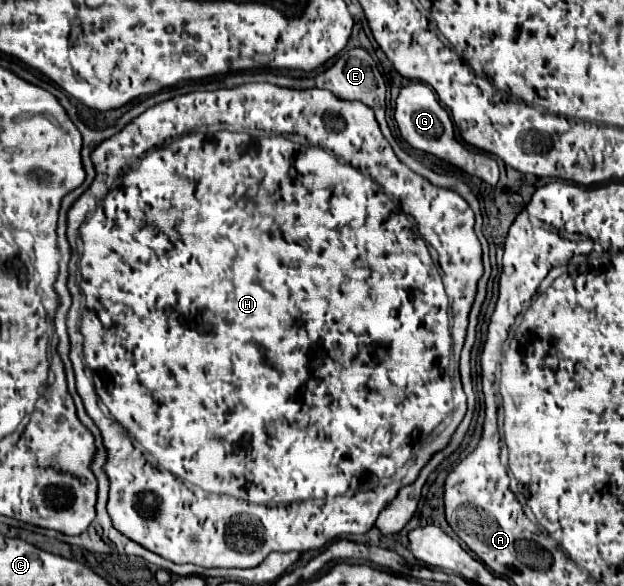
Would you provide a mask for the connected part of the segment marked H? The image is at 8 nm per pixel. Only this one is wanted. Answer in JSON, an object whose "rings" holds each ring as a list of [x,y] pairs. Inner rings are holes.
{"rings":[[[245,83],[245,85],[237,85],[237,87],[231,87],[231,89],[215,89],[215,91],[195,91],[195,93],[187,93],[187,95],[177,95],[177,97],[173,97],[173,99],[169,99],[169,101],[163,101],[163,103],[157,103],[157,105],[153,105],[153,107],[149,107],[149,109],[147,109],[147,111],[145,111],[145,113],[141,113],[141,115],[139,115],[139,117],[135,117],[135,119],[133,119],[133,121],[131,121],[131,123],[127,123],[127,125],[125,125],[125,127],[123,127],[123,129],[121,129],[121,131],[119,131],[119,133],[117,133],[117,135],[113,135],[113,137],[109,137],[109,139],[105,139],[105,141],[103,141],[103,143],[101,143],[101,145],[97,145],[97,151],[93,151],[93,165],[95,165],[95,171],[97,171],[97,175],[95,175],[95,181],[93,181],[93,183],[91,183],[91,187],[89,187],[89,189],[87,189],[87,191],[85,191],[85,193],[83,193],[83,195],[81,195],[81,197],[79,197],[79,199],[77,199],[77,201],[75,201],[75,203],[73,203],[73,205],[71,205],[71,209],[69,209],[69,211],[67,211],[67,239],[69,239],[69,245],[70,245],[70,246],[71,246],[71,247],[73,247],[73,254],[72,254],[72,257],[71,257],[71,260],[70,260],[70,261],[69,261],[69,279],[68,279],[68,281],[67,281],[67,283],[69,283],[69,285],[67,285],[67,289],[69,289],[69,293],[71,293],[71,299],[73,299],[73,303],[71,303],[71,309],[69,309],[69,313],[67,313],[67,331],[69,331],[69,341],[71,341],[71,351],[69,351],[69,359],[71,359],[71,363],[73,363],[73,371],[75,371],[75,385],[77,385],[77,393],[79,393],[79,397],[81,397],[81,399],[83,399],[83,407],[85,407],[85,411],[87,411],[87,415],[89,415],[89,417],[91,417],[91,419],[93,419],[93,421],[95,421],[95,425],[97,425],[97,427],[99,427],[99,431],[101,431],[101,437],[103,437],[103,445],[105,445],[105,449],[107,449],[107,461],[105,461],[105,465],[103,465],[103,471],[105,471],[105,475],[107,475],[107,479],[109,479],[109,501],[107,501],[107,511],[109,511],[109,517],[111,517],[111,519],[113,519],[113,527],[117,527],[117,531],[121,531],[121,533],[123,533],[123,535],[125,535],[125,537],[129,537],[129,539],[133,539],[133,541],[135,541],[135,543],[139,543],[139,545],[141,545],[141,547],[145,547],[145,549],[149,549],[149,551],[153,551],[153,553],[157,553],[157,555],[161,555],[161,557],[165,557],[165,559],[169,559],[169,561],[173,561],[173,563],[193,563],[193,565],[201,565],[201,567],[237,567],[237,569],[249,569],[249,567],[257,567],[257,565],[261,565],[261,563],[263,563],[263,561],[265,561],[265,557],[267,557],[267,555],[269,555],[269,553],[273,553],[273,551],[283,551],[283,553],[285,553],[285,551],[299,551],[299,553],[303,553],[303,551],[309,551],[309,549],[321,549],[321,547],[323,547],[323,545],[325,545],[325,543],[329,543],[329,541],[331,541],[331,539],[335,539],[335,537],[339,537],[339,535],[363,535],[363,533],[367,533],[367,531],[369,531],[369,529],[371,529],[371,527],[373,527],[373,525],[375,525],[375,521],[377,521],[377,517],[379,517],[379,513],[381,513],[381,511],[383,511],[383,509],[385,509],[385,507],[387,507],[387,505],[389,505],[389,503],[391,503],[391,501],[393,501],[393,499],[395,499],[395,497],[397,497],[397,491],[399,491],[399,489],[401,489],[401,487],[405,487],[405,485],[409,485],[409,483],[413,483],[413,481],[415,481],[415,479],[417,479],[417,475],[419,475],[419,471],[421,471],[421,467],[425,467],[425,463],[427,463],[427,461],[429,461],[429,459],[431,459],[431,457],[433,457],[433,455],[435,455],[435,453],[437,453],[437,451],[441,451],[441,449],[445,449],[445,447],[447,447],[447,445],[449,445],[449,441],[451,441],[451,437],[453,437],[453,431],[456,431],[456,429],[457,429],[457,427],[458,427],[458,425],[459,425],[459,424],[460,424],[460,422],[461,422],[461,421],[462,421],[462,419],[463,419],[463,418],[464,418],[464,415],[465,415],[465,412],[466,412],[466,410],[467,410],[467,404],[466,404],[466,403],[467,403],[467,402],[466,402],[466,401],[467,401],[467,398],[466,398],[466,395],[465,395],[465,393],[464,393],[464,391],[463,391],[463,387],[462,387],[462,383],[461,383],[461,379],[460,379],[460,374],[459,374],[459,369],[458,369],[458,367],[459,367],[459,360],[460,360],[460,353],[461,353],[461,350],[462,350],[462,347],[463,347],[463,345],[464,345],[464,342],[465,342],[465,338],[466,338],[466,333],[467,333],[467,327],[468,327],[468,323],[469,323],[469,320],[468,320],[468,316],[469,316],[469,313],[470,313],[470,311],[471,311],[471,307],[473,307],[473,301],[475,301],[475,295],[477,295],[477,281],[479,281],[479,279],[481,279],[481,275],[483,275],[483,259],[481,259],[481,243],[479,243],[479,239],[477,239],[477,235],[475,235],[475,231],[473,231],[473,225],[475,225],[475,215],[473,215],[473,211],[471,211],[471,207],[469,207],[469,205],[467,205],[467,201],[465,201],[465,199],[463,199],[463,197],[461,197],[461,195],[459,195],[459,193],[455,193],[455,191],[451,191],[451,189],[445,189],[445,187],[437,187],[437,185],[433,185],[433,183],[431,183],[431,181],[429,181],[429,179],[425,179],[425,177],[423,177],[423,175],[417,175],[417,173],[415,173],[415,171],[411,171],[411,169],[409,169],[409,167],[407,167],[407,165],[403,165],[403,163],[401,163],[401,161],[399,161],[399,159],[397,159],[397,155],[395,155],[395,153],[393,153],[393,149],[391,149],[391,145],[389,145],[389,143],[387,143],[387,141],[385,141],[385,139],[383,139],[383,135],[381,135],[381,129],[379,129],[379,123],[377,123],[377,121],[375,121],[375,115],[373,115],[373,109],[369,109],[369,107],[367,107],[367,105],[365,105],[365,103],[361,103],[361,101],[343,101],[343,99],[339,99],[339,97],[337,97],[337,95],[333,95],[333,93],[331,93],[331,91],[327,91],[327,89],[317,89],[317,87],[313,87],[313,89],[287,89],[287,87],[277,87],[277,85],[271,85],[271,83]],[[215,127],[227,127],[227,129],[229,129],[229,131],[201,131],[201,129],[215,129]],[[403,207],[409,207],[409,215],[407,215],[407,213],[405,213],[405,211],[403,211]],[[77,229],[79,229],[79,235],[81,235],[81,241],[83,241],[83,253],[81,253],[81,259],[80,259],[80,254],[78,254],[78,252],[77,252],[77,249],[75,249],[75,241],[77,241]],[[425,243],[429,243],[429,245],[433,245],[433,247],[435,247],[435,251],[437,251],[437,253],[439,253],[439,265],[441,265],[441,269],[443,269],[443,273],[445,273],[445,275],[443,275],[443,283],[445,283],[445,289],[447,289],[447,293],[449,293],[449,297],[451,297],[451,301],[453,301],[453,303],[452,303],[452,315],[453,315],[453,323],[454,323],[454,325],[453,325],[453,328],[451,328],[451,327],[450,327],[450,321],[449,321],[449,315],[447,315],[447,311],[449,311],[449,310],[450,310],[450,308],[449,308],[449,304],[450,304],[450,303],[449,303],[449,299],[447,299],[447,293],[445,293],[445,289],[443,289],[443,285],[441,285],[441,275],[439,275],[439,272],[441,272],[441,271],[440,271],[440,267],[439,267],[439,265],[438,265],[438,264],[437,264],[437,263],[434,263],[434,261],[433,261],[433,259],[431,259],[431,253],[429,253],[429,249],[427,249],[427,247],[425,247]],[[78,266],[79,266],[79,273],[81,273],[81,283],[79,283],[79,281],[75,281],[75,273],[77,273],[77,271],[78,271]],[[95,391],[97,391],[97,395],[99,395],[99,399],[101,399],[101,403],[103,403],[103,405],[105,405],[105,407],[107,407],[107,409],[109,409],[109,413],[111,413],[111,415],[113,415],[113,419],[115,419],[115,421],[117,421],[117,423],[119,423],[119,425],[115,425],[115,423],[113,423],[113,419],[109,419],[109,417],[105,417],[105,415],[103,415],[103,413],[101,413],[101,409],[99,409],[99,405],[97,405],[97,397],[95,397]],[[449,413],[451,413],[451,417],[450,417],[450,418],[449,418],[449,421],[447,421],[447,425],[445,425],[445,427],[443,427],[443,425],[441,425],[441,427],[439,427],[439,429],[437,429],[437,431],[433,431],[433,429],[435,429],[435,427],[437,427],[437,425],[439,425],[439,423],[441,423],[441,419],[445,419],[445,417],[447,417],[447,415],[449,415]],[[403,465],[405,465],[405,475],[401,475],[401,477],[397,477],[397,479],[393,479],[393,477],[395,477],[395,473],[397,473],[397,471],[399,471],[399,469],[401,469],[401,467],[403,467]]]}

